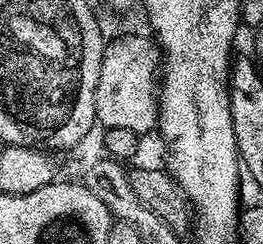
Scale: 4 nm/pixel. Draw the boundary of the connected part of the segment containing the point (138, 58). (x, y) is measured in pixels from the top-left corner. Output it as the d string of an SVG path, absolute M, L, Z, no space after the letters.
M117 36L105 45L103 62L99 66L99 82L95 86L95 114L102 129L131 130L138 134L157 128L157 106L159 103L159 77L163 71L163 53L154 37Z

